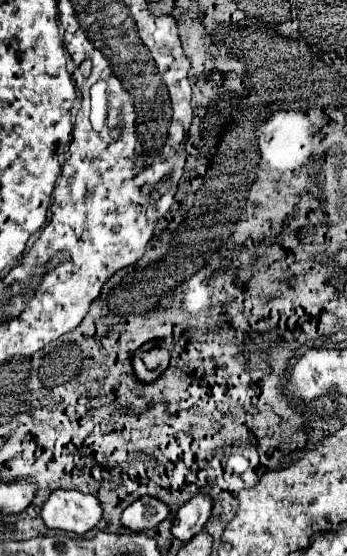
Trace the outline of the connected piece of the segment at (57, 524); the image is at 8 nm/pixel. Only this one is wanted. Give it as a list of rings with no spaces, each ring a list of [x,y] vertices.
[[[67,489],[53,491],[41,511],[41,517],[49,529],[63,529],[77,535],[93,529],[101,515],[103,509],[95,495]]]

